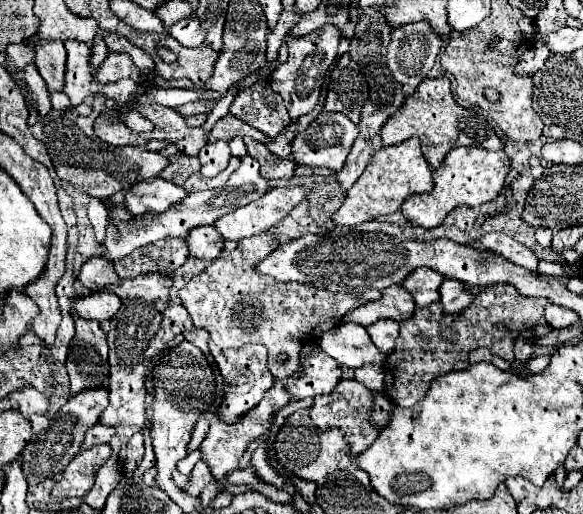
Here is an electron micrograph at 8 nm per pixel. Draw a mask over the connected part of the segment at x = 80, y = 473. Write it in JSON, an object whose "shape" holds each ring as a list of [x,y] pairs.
{"shape":[[[108,444],[78,452],[76,458],[62,472],[62,478],[52,488],[52,496],[54,498],[68,498],[68,496],[82,498],[92,488],[98,468],[110,458],[110,454],[112,450]]]}

